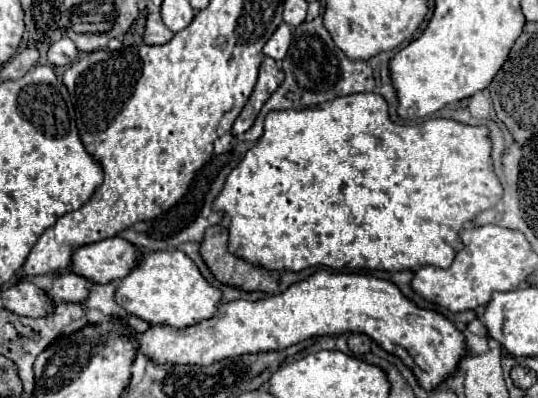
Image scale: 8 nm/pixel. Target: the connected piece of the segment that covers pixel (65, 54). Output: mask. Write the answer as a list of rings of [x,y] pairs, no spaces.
[[[63,36],[61,40],[51,44],[51,48],[47,52],[47,58],[49,58],[49,62],[53,66],[67,66],[67,64],[71,64],[77,58],[77,54],[79,52],[77,52],[75,44],[67,36]]]

